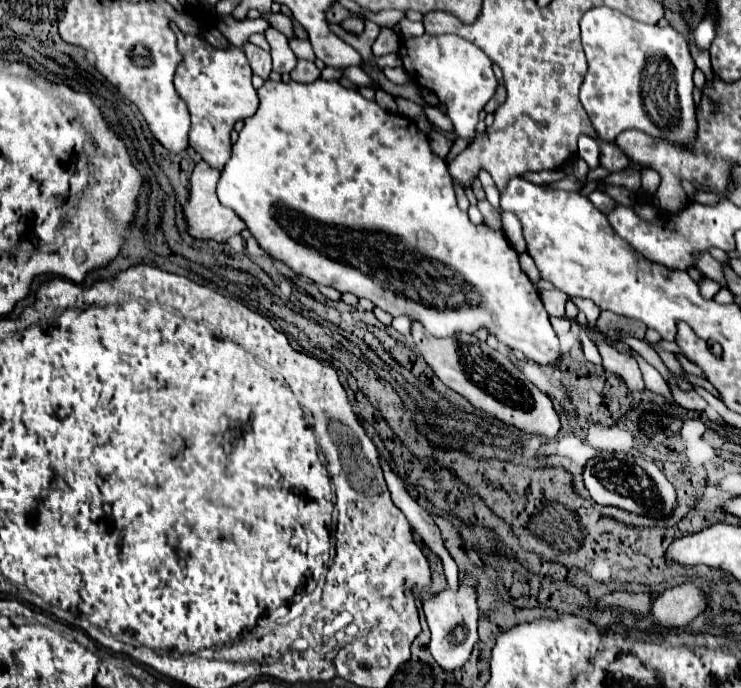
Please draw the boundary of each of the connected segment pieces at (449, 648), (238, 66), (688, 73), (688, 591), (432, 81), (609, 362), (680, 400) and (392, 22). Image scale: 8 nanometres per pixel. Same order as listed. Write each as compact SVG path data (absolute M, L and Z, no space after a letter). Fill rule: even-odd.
M461 576L459 582L461 584L459 584L457 592L445 590L437 596L423 598L423 610L425 610L429 630L431 630L429 652L435 658L435 662L447 672L463 668L463 664L469 660L471 650L477 642L479 610L477 610L477 602L475 602L475 582L469 576Z
M169 24L177 36L177 50L183 60L175 72L175 90L187 102L191 114L191 130L189 130L189 146L207 162L211 168L223 168L229 160L231 140L229 132L239 118L247 118L257 108L257 92L251 84L253 72L247 56L241 48L229 44L225 50L213 48L207 40L185 34L177 28L177 24Z
M591 8L581 18L581 40L589 62L589 72L581 84L579 96L601 142L609 142L609 134L621 134L625 130L641 130L653 138L663 138L673 144L691 148L697 130L695 102L693 102L695 62L691 58L683 34L679 34L671 26L659 28L635 22L629 16L615 12L611 8Z
M691 582L675 586L659 594L655 600L651 600L651 620L653 624L673 630L673 628L685 628L689 620L693 620L697 614L705 610L707 600L699 594L699 588L695 588Z
M447 34L447 36L419 36L401 44L399 56L409 74L415 74L415 82L431 92L447 106L447 116L453 120L455 132L459 138L473 144L477 136L479 112L495 94L497 78L491 70L491 60L475 44Z
M589 334L589 338L597 344L601 356L603 356L603 368L605 370L619 376L627 384L627 388L631 392L645 392L647 390L645 382L643 382L643 374L641 374L641 370L637 366L637 360L633 356L621 354L621 352L617 352L615 348L611 348L605 342L597 342L591 334Z
M671 384L671 392L673 392L673 398L679 406L687 408L687 410L695 410L695 412L703 412L707 408L707 402L697 394L697 392L681 392L679 388L675 388Z
M383 10L379 14L369 14L369 18L373 22L377 22L379 26L387 26L387 28L395 28L399 24L399 20L403 18L403 14L399 10Z

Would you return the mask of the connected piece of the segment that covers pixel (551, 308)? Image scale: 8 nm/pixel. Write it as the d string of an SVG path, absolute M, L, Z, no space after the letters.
M557 289L543 290L540 292L540 298L550 316L565 316L565 307L569 300L567 294Z

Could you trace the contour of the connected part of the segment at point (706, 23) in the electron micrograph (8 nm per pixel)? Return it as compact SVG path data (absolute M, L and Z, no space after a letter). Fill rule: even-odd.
M707 16L707 18L703 18L703 22L701 22L701 24L695 28L693 36L695 36L695 46L697 46L699 50L709 50L711 42L713 42L713 38L715 38L713 16Z

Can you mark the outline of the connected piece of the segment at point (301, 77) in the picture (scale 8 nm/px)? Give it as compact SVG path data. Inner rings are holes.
M297 60L297 66L291 70L291 80L295 82L313 82L319 78L319 70L309 60Z

